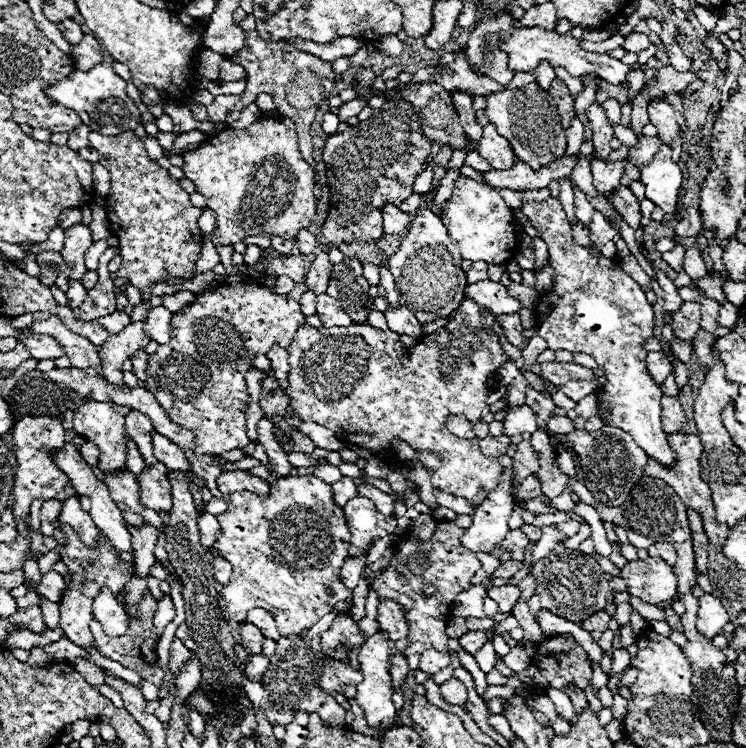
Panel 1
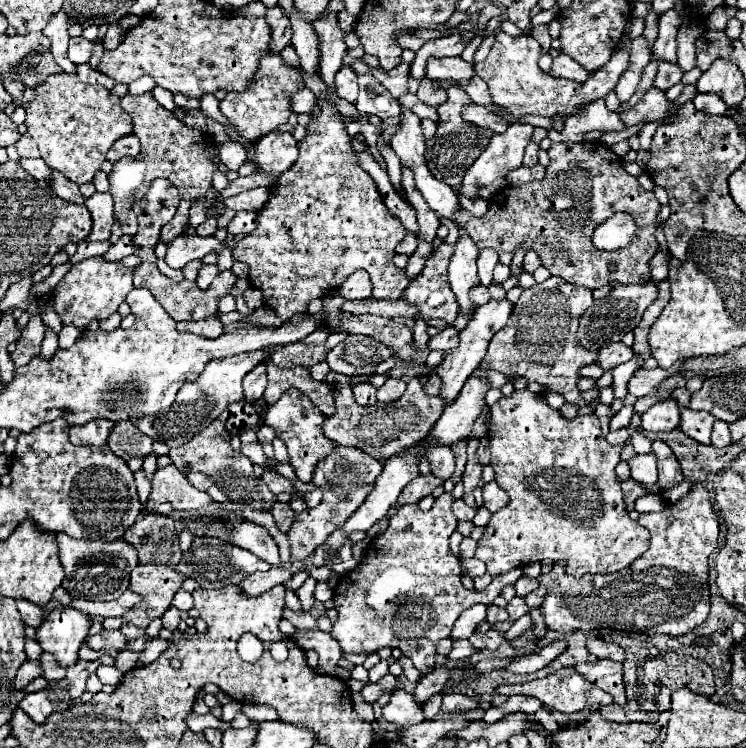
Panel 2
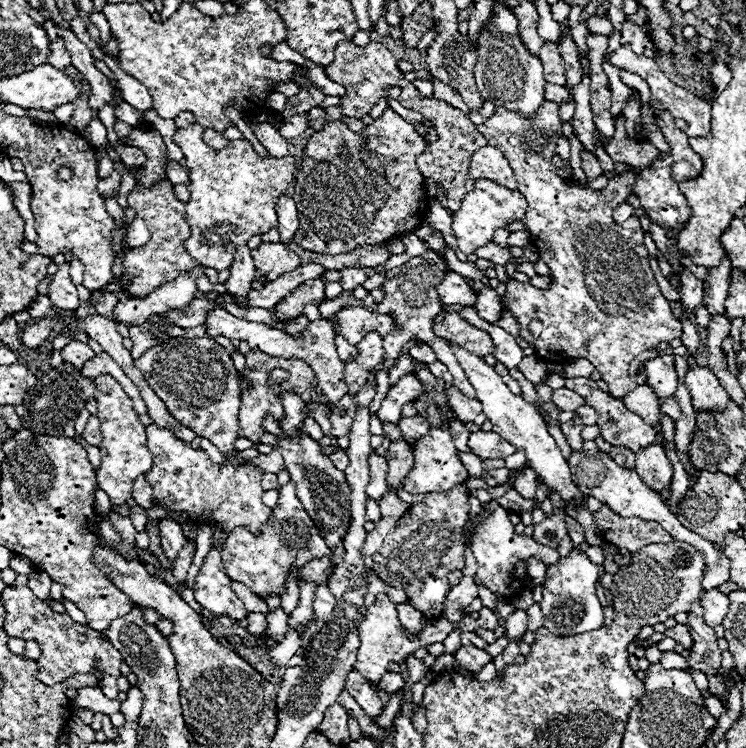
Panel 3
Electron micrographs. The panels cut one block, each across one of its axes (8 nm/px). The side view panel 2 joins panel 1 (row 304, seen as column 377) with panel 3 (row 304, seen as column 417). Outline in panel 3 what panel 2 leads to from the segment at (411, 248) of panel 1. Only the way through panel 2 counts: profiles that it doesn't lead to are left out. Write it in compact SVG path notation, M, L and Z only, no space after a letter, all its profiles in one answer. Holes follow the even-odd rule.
M426 252L422 256L414 256L408 262L404 262L402 266L392 268L386 274L386 282L382 284L384 290L384 300L380 304L376 304L376 312L378 314L392 314L396 318L396 330L392 330L386 338L383 339L383 348L385 352L384 364L376 366L374 370L388 370L392 364L396 364L398 352L402 350L402 346L412 340L412 338L420 338L424 342L430 344L430 348L434 350L436 358L440 362L444 362L450 370L450 374L454 376L454 386L468 398L476 398L474 388L470 386L466 374L462 372L452 348L440 340L434 332L432 332L432 318L442 310L442 300L438 296L438 284L442 282L442 276L446 276L450 272L450 266L444 262L442 256L438 256L436 252Z

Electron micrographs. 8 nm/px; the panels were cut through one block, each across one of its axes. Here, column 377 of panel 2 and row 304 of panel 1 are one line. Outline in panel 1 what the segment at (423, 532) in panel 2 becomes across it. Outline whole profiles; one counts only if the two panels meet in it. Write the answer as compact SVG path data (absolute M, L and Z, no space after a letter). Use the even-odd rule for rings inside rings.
M548 198L546 202L524 202L524 206L522 206L522 212L524 212L524 216L532 222L532 226L538 230L538 234L540 234L540 238L548 244L548 252L550 252L550 266L554 268L554 284L552 284L552 288L546 292L546 294L542 294L540 296L540 300L538 300L538 304L536 304L536 326L538 326L538 336L542 336L546 342L548 342L548 348L550 350L568 350L568 352L584 352L584 354L588 354L588 356L592 356L594 360L596 360L596 364L598 364L598 368L604 372L604 376L606 376L606 382L602 384L602 406L604 406L604 412L608 412L608 416L606 416L606 424L612 424L612 426L616 426L616 428L622 428L622 430L626 430L628 434L632 434L634 436L634 440L636 440L636 444L638 446L642 446L642 450L650 456L650 458L654 458L654 460L658 460L662 466L666 466L666 468L670 468L670 466L674 466L674 460L676 460L676 456L674 456L674 452L672 452L672 448L670 448L670 444L668 444L668 434L662 430L662 388L652 380L652 376L648 374L648 370L646 370L646 364L644 364L644 360L646 360L646 350L644 350L644 342L648 340L648 338L652 338L652 330L654 330L654 324L656 324L656 316L654 316L654 308L652 308L652 304L648 304L648 300L646 300L646 296L644 296L644 292L640 290L640 284L636 282L636 280L632 280L614 260L610 260L610 258L604 258L602 254L598 254L598 256L592 256L590 252L588 252L588 248L582 248L582 246L576 246L574 244L574 240L572 240L572 228L570 228L570 222L568 222L568 218L566 218L566 214L564 214L564 208L562 208L562 204L560 204L560 200L556 200L556 198Z

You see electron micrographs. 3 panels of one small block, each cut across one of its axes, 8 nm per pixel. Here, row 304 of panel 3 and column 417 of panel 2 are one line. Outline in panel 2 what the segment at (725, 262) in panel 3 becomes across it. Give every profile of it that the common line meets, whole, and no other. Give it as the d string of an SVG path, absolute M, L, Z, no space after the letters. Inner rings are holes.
M394 690L390 704L382 710L382 718L386 722L408 728L412 724L420 724L424 720L424 714L422 706L412 698L412 694L408 694L406 690Z

